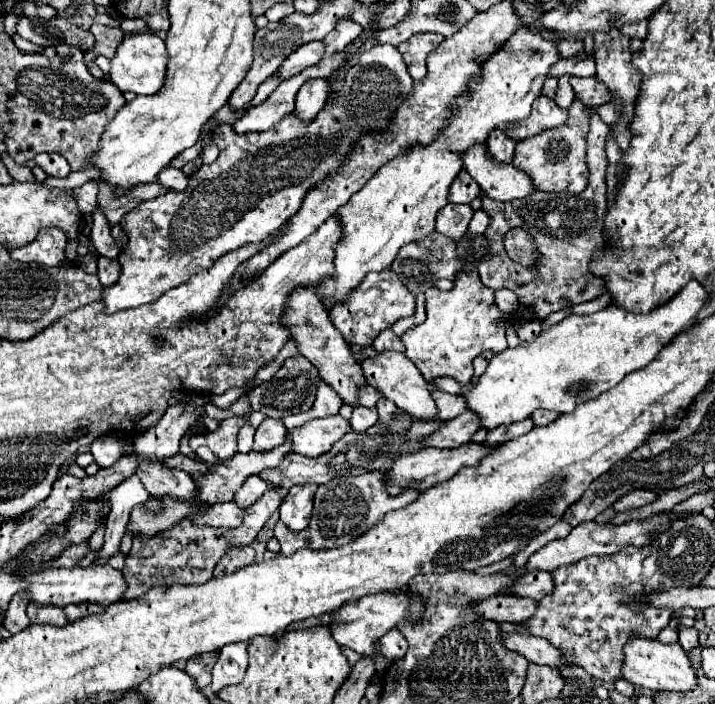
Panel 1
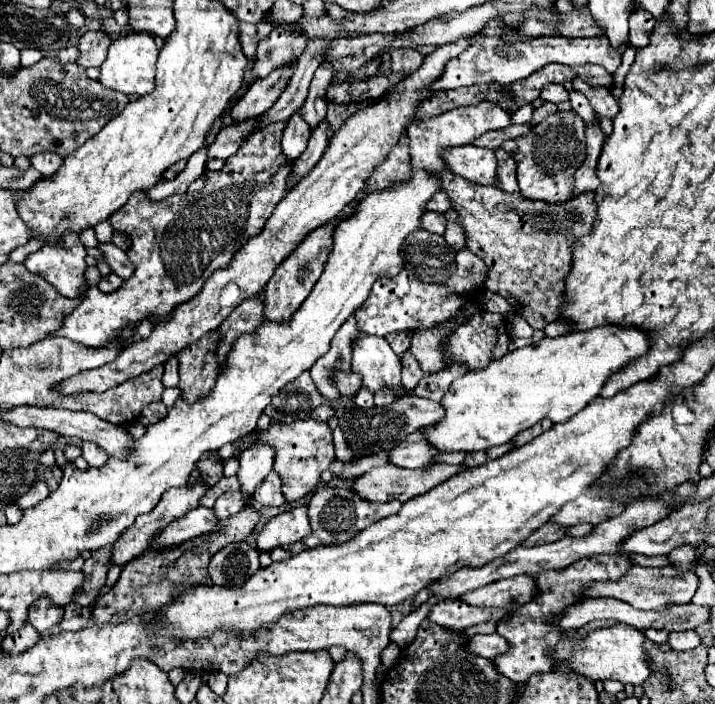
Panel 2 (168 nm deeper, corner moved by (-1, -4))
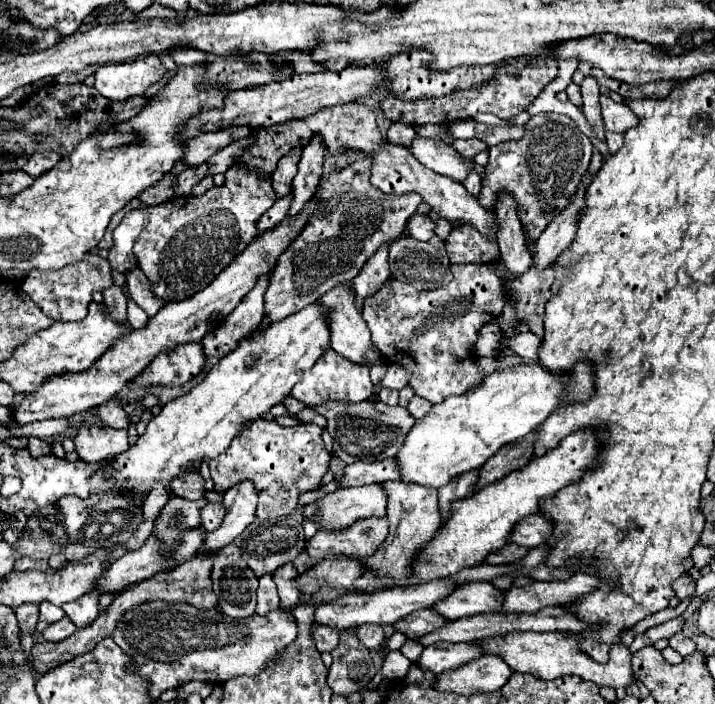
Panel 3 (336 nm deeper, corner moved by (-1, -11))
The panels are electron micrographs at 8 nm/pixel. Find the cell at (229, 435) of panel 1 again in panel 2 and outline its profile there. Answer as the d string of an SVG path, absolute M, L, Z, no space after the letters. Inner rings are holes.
M207 453L207 455L203 455L201 457L201 461L199 461L199 465L197 465L197 469L199 469L199 477L207 477L207 487L213 487L223 475L221 475L221 471L223 471L223 461L217 461L215 459L215 455L217 453Z

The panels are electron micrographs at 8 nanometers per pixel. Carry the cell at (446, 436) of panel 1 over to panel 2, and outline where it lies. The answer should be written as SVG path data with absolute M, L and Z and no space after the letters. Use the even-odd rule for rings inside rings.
M415 431L403 443L399 443L389 451L389 463L403 469L423 469L437 453L439 451L435 451L427 443L423 433Z

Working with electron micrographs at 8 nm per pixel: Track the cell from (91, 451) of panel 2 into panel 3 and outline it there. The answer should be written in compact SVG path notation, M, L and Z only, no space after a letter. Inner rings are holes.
M83 424L73 442L75 442L75 450L79 458L87 464L95 464L99 460L105 460L107 456L115 456L127 450L129 432L127 429L117 430Z

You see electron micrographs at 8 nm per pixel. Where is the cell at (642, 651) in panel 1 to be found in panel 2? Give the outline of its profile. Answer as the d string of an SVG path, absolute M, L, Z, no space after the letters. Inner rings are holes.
M617 623L615 627L593 629L583 639L573 637L571 633L563 633L563 641L559 641L559 647L555 649L555 667L565 663L573 671L577 671L579 675L585 675L591 681L615 679L621 683L641 685L651 675L651 667L643 651L645 641L647 639L641 631L631 629L629 625L623 625L623 623Z

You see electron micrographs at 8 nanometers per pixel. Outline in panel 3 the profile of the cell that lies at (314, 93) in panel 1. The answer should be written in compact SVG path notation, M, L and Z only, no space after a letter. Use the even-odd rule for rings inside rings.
M297 146L279 160L275 174L273 174L273 188L275 188L277 196L285 196L291 192L291 180L297 172L297 164L301 160L301 150L303 150L303 146Z

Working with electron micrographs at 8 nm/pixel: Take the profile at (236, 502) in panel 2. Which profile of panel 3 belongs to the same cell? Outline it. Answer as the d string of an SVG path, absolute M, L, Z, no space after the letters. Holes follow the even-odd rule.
M209 502L203 512L201 512L201 526L207 530L207 532L213 532L221 526L223 522L223 516L225 516L227 508L223 502Z

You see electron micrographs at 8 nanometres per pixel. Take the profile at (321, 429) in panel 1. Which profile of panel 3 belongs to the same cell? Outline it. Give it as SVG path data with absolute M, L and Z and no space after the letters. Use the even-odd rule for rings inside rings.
M265 418L255 420L243 436L237 436L223 456L207 460L211 466L211 478L215 490L225 492L239 480L253 480L259 492L257 518L277 518L291 514L299 502L299 496L321 486L321 478L329 468L329 452L321 438L323 428L317 424L299 424L293 428L283 428L277 422Z

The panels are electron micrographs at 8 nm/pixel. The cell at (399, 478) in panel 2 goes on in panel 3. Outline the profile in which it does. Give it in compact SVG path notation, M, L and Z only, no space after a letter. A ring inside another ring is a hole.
M383 484L357 488L339 488L313 504L307 504L303 516L319 516L321 528L347 528L359 518L387 516L387 492Z

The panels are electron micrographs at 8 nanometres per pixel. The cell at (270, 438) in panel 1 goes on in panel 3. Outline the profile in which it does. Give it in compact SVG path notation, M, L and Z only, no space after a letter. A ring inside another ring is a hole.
M243 480L235 486L231 486L225 492L225 506L227 506L227 514L223 524L215 530L215 532L207 532L207 544L201 548L203 552L217 552L223 546L231 544L257 516L257 490L255 484L251 480Z

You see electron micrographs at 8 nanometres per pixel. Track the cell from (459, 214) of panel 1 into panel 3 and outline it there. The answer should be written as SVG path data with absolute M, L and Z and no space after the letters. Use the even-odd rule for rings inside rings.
M413 216L409 220L409 234L417 240L431 240L435 236L435 222L429 216Z

